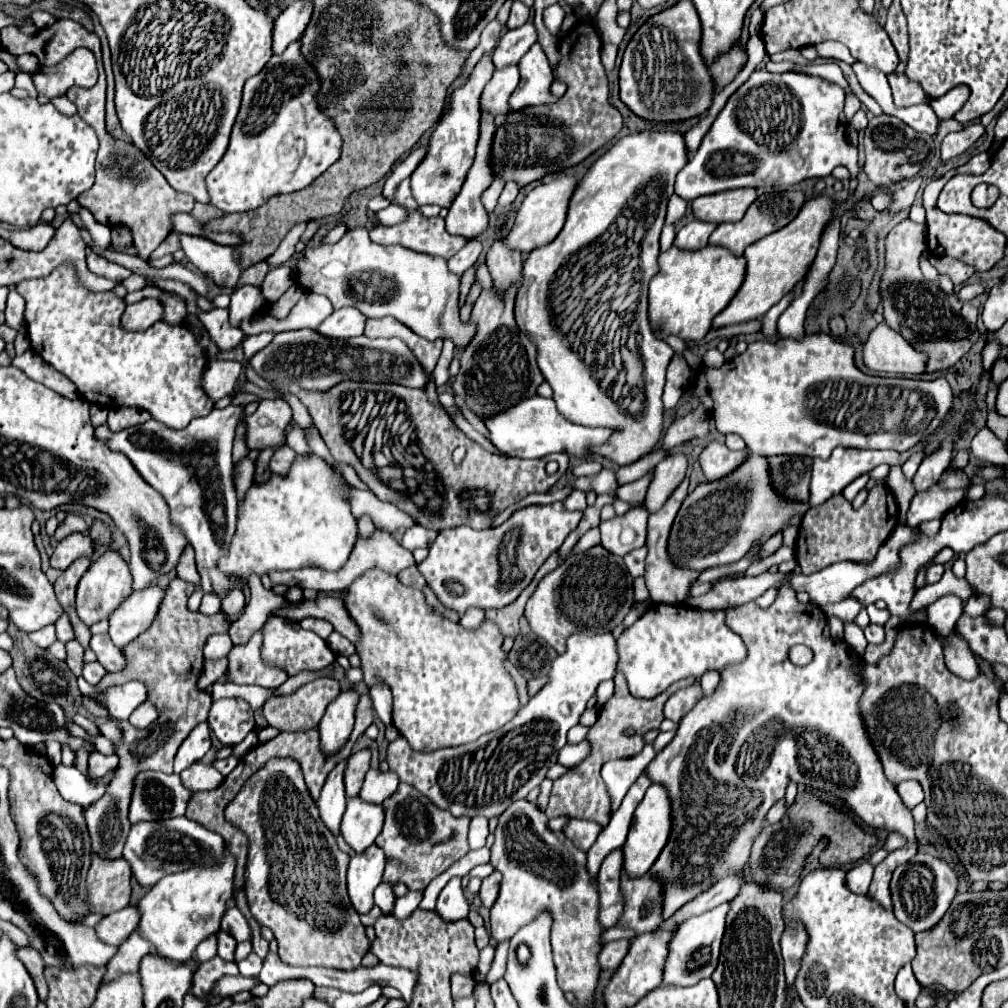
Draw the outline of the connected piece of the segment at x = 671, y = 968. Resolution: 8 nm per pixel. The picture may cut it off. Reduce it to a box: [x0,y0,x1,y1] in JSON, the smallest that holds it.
[662,903,730,987]

